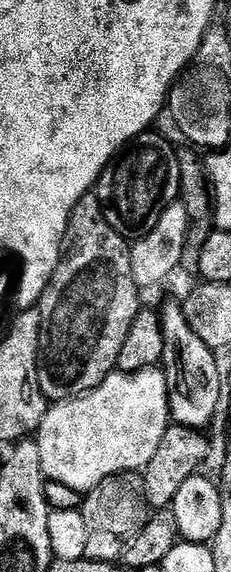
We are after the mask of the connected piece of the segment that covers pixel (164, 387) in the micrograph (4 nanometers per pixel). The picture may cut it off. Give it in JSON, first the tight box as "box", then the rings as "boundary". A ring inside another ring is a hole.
{"box":[38,370,170,495],"boundary":[[[162,370],[114,371],[89,393],[55,402],[38,430],[45,478],[66,483],[83,495],[102,479],[145,469],[170,424],[170,380]]]}

